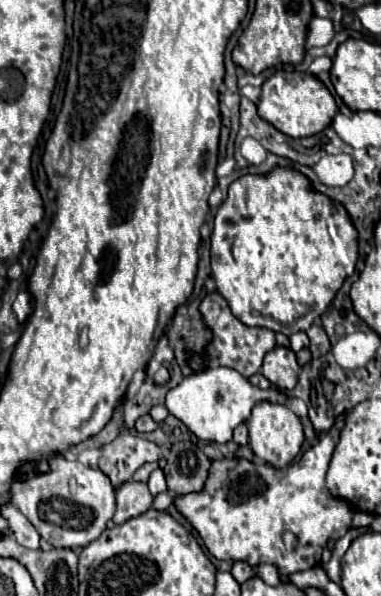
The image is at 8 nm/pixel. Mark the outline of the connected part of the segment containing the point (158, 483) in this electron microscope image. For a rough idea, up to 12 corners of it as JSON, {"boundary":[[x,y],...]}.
{"boundary":[[155,469],[149,477],[153,495],[167,491],[163,469]]}

